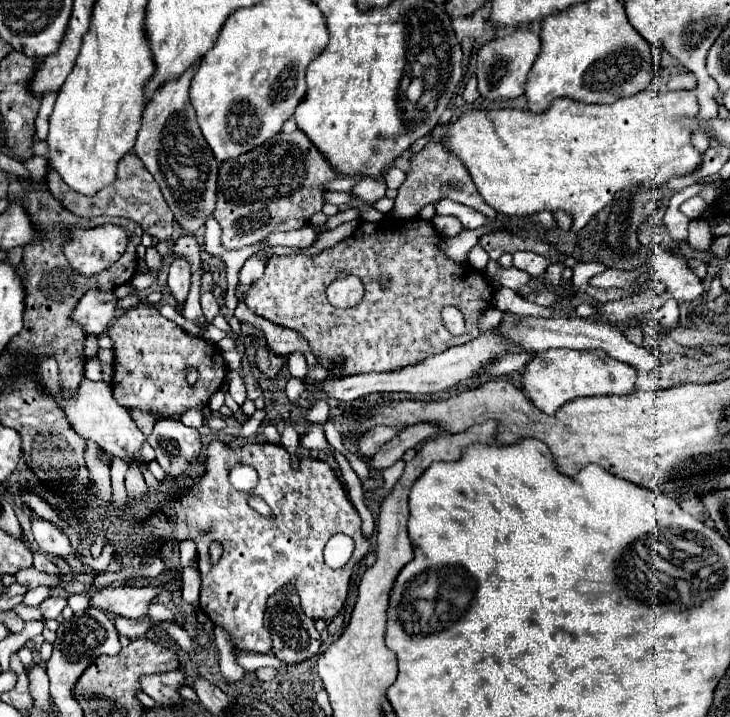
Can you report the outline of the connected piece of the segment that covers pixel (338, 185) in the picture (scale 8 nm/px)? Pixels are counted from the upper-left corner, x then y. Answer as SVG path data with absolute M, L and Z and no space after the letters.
M336 177L324 185L324 191L350 191L354 187L354 183L356 183L356 179Z

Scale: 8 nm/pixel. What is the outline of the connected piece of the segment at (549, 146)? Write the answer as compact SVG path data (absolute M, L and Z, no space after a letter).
M676 90L676 91L640 91L632 97L624 97L624 99L618 99L616 103L612 105L586 105L586 103L576 103L572 99L556 99L552 103L552 107L542 113L542 115L534 115L530 111L520 111L520 109L472 109L468 113L464 113L456 123L450 123L444 127L444 143L446 143L446 149L452 149L460 159L462 163L466 165L466 169L470 171L476 187L478 187L478 193L484 197L484 201L496 209L498 213L502 215L508 215L508 217L526 217L526 215L532 215L532 213L538 213L538 211L556 211L556 209L566 209L570 215L574 218L573 228L570 230L573 234L577 234L598 211L602 211L610 201L612 197L618 193L618 191L624 191L624 189L630 189L630 187L650 187L650 189L660 189L664 187L672 177L682 177L682 175L690 175L694 173L700 165L702 165L702 153L694 149L692 141L690 141L690 129L680 123L684 117L696 117L699 113L699 103L694 91L689 90Z

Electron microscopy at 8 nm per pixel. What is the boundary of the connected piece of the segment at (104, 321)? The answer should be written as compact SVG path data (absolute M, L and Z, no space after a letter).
M86 291L70 319L78 323L86 335L102 335L108 331L116 313L116 297L112 291Z

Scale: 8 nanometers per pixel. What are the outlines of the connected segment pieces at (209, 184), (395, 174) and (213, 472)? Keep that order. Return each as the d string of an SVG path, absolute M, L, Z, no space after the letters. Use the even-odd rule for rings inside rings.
M190 67L178 81L170 81L156 91L150 107L142 113L142 127L134 145L134 153L160 185L162 195L174 213L174 221L188 235L194 235L214 213L220 167L202 137L194 109L190 107L188 85L194 73L196 67Z
M390 167L390 171L386 171L386 187L388 189L398 189L400 185L402 185L402 181L404 181L404 177L406 177L406 173L402 171L402 169L398 169L398 167Z
M210 443L208 447L208 457L206 457L206 473L196 479L196 485L192 491L184 495L182 501L168 501L166 503L166 515L156 515L152 519L152 525L156 527L156 535L166 537L166 539L192 539L198 549L198 565L200 565L200 575L202 575L202 591L200 591L200 609L210 617L214 625L222 625L232 633L232 639L238 649L242 651L254 651L254 653L268 653L272 647L272 639L268 637L268 631L264 627L264 611L266 611L266 601L270 595L280 591L280 587L292 585L296 595L302 601L302 611L310 619L326 619L330 621L344 605L346 595L348 595L348 585L352 577L354 565L370 551L370 541L364 539L360 531L360 515L346 497L346 491L338 483L334 471L328 467L324 461L316 459L300 459L300 469L292 471L290 467L290 455L282 445L260 445L260 443L246 443L244 447L228 447L224 443ZM236 465L250 465L258 473L258 485L248 493L248 491L236 491L232 489L228 475L230 469ZM258 495L262 497L272 513L274 519L266 519L260 513L256 513L248 505L248 497ZM336 533L346 533L354 539L356 549L350 561L342 569L330 569L324 563L322 551L326 541L336 535ZM218 541L222 545L222 557L218 563L210 563L210 545Z

